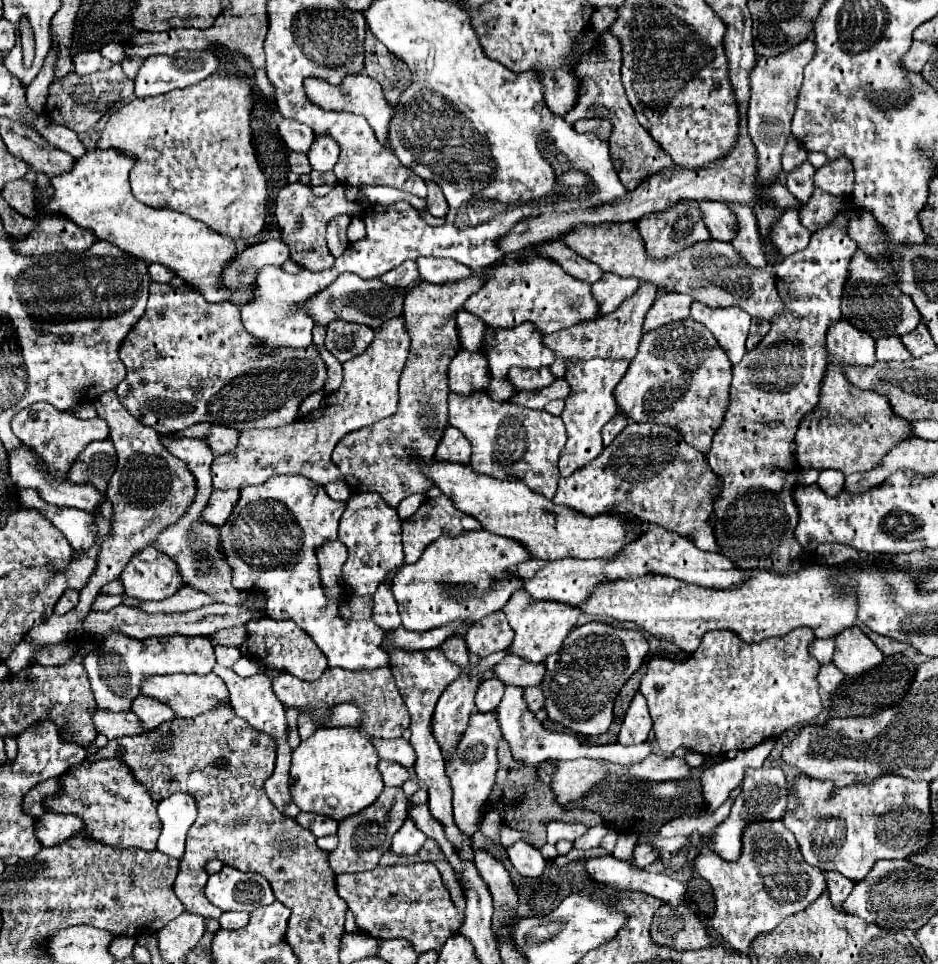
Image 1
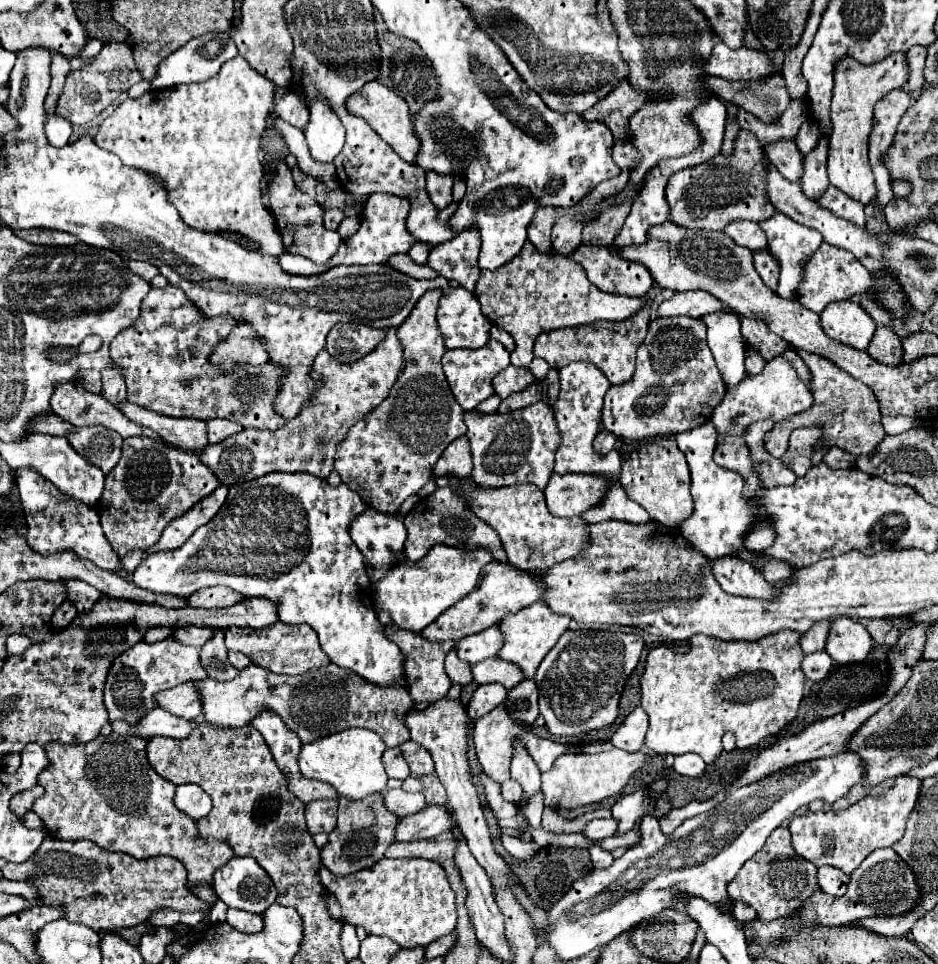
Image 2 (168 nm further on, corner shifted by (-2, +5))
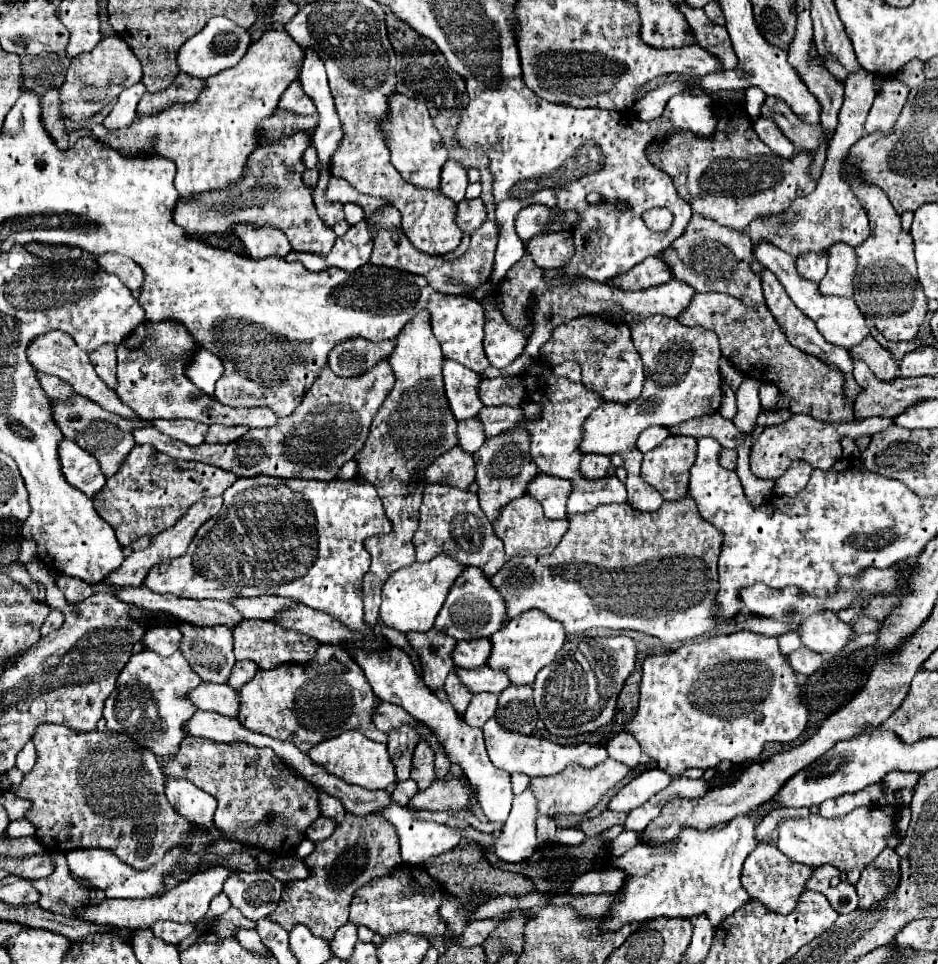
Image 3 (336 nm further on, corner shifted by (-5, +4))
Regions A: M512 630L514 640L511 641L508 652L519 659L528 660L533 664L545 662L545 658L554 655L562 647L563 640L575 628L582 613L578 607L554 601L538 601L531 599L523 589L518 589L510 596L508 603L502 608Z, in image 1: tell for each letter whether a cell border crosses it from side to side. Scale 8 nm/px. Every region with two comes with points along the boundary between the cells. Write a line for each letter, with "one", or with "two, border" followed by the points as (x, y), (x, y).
A: one

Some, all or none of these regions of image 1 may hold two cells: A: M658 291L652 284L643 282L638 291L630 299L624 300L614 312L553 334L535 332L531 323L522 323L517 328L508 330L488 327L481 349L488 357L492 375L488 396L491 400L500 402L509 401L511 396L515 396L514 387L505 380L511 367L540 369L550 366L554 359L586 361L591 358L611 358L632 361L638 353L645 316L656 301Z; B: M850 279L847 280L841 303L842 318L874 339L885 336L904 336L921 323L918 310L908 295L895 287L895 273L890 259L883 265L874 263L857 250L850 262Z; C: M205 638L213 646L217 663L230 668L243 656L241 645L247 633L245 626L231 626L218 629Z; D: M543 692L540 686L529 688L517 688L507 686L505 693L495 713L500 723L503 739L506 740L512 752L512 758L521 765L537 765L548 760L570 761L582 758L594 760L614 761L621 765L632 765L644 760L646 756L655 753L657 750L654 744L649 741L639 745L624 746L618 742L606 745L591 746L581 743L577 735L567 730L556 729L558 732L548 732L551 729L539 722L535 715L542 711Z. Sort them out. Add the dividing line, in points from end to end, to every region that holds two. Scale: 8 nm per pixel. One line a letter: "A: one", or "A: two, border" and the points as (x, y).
A: two, border (542, 334), (540, 338), (541, 343), (553, 353), (555, 358)
B: one
C: two, border (213, 647), (222, 645), (240, 647)
D: two, border (523, 689), (522, 698), (534, 715)

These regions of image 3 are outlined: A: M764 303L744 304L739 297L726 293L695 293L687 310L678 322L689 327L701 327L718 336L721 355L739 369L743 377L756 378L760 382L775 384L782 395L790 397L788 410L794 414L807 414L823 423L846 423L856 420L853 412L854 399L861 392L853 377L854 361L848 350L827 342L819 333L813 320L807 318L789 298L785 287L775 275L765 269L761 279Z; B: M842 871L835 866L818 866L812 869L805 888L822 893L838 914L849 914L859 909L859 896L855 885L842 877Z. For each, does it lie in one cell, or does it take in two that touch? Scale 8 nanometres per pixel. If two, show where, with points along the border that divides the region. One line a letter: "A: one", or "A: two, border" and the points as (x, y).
A: two, border (765, 302), (782, 334), (792, 345), (830, 363), (842, 373), (843, 393), (853, 399)
B: one

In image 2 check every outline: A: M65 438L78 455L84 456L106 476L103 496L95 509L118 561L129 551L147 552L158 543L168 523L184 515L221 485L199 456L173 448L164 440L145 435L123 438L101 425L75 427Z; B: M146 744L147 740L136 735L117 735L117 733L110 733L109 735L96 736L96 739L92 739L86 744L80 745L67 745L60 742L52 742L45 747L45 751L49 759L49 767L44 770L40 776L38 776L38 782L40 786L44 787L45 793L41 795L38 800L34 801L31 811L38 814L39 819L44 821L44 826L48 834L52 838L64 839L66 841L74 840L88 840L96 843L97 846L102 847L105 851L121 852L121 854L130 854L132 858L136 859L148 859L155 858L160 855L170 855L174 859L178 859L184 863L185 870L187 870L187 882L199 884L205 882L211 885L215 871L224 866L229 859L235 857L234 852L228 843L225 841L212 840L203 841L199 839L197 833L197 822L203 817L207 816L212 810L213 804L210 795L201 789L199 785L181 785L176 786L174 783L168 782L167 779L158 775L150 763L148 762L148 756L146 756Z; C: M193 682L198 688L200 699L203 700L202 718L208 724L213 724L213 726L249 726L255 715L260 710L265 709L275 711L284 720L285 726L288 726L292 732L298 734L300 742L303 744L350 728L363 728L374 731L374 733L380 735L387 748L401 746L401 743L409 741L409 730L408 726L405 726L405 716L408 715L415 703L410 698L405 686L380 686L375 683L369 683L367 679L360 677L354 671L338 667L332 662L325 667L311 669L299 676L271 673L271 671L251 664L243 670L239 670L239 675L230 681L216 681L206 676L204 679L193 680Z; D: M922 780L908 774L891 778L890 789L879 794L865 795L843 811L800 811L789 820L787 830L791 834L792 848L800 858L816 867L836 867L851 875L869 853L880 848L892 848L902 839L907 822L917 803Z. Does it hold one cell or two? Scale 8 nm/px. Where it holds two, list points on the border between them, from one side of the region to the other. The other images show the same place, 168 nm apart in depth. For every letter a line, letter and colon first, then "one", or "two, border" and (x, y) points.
A: two, border (123, 438), (119, 459), (106, 475)
B: two, border (177, 786), (173, 796), (174, 805), (196, 822)
C: one
D: one

